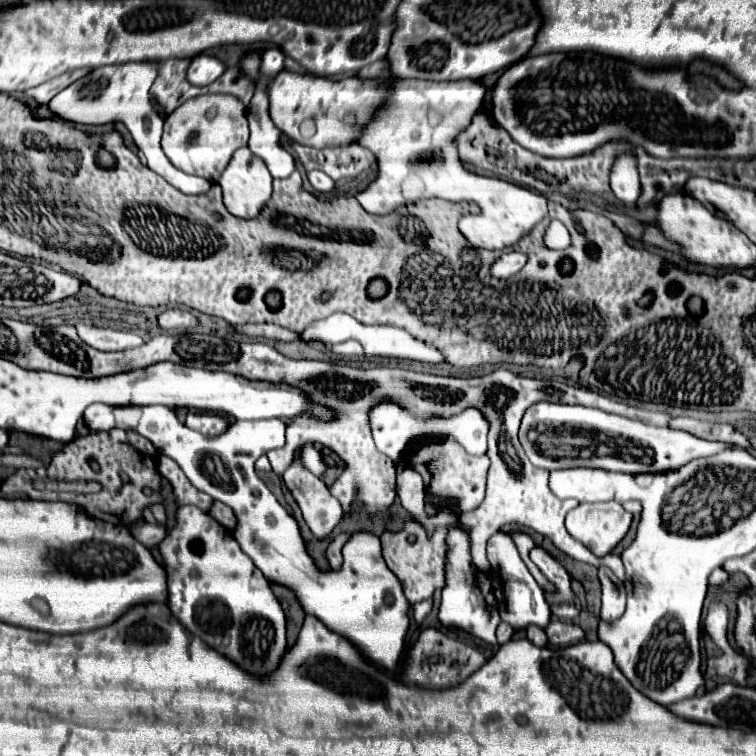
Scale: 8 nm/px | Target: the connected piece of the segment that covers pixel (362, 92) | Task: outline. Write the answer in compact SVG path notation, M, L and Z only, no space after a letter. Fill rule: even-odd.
M280 71L268 81L268 99L270 99L270 117L276 127L302 145L310 147L334 147L334 145L350 145L358 135L362 125L370 119L372 111L384 101L388 95L386 85L382 83L362 83L356 77L350 79L324 79L314 75L300 75L290 71ZM310 119L316 127L316 133L304 137L300 127Z

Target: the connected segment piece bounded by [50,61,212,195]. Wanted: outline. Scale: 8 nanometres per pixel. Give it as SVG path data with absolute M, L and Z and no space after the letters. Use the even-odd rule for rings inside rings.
M128 61L120 65L98 67L86 77L78 79L78 89L64 89L62 105L50 105L50 111L66 121L84 123L84 125L104 125L104 123L122 121L132 133L132 139L138 145L138 149L146 155L148 167L152 171L162 175L170 185L174 185L182 193L188 193L188 195L206 193L212 183L202 177L186 175L184 171L176 169L160 147L162 117L154 113L154 107L150 103L150 93L148 93L152 81L158 75L158 69L160 69L160 61Z

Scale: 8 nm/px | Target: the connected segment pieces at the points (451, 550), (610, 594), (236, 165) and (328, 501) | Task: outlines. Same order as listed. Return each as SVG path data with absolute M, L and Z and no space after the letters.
M450 527L446 533L446 585L441 592L438 619L444 628L456 627L480 638L490 645L496 645L496 627L500 615L496 607L490 607L478 585L478 569L470 555L470 535L460 527Z
M606 567L598 569L598 579L600 579L602 591L600 619L613 622L620 618L626 609L624 583L620 579L616 579L616 575Z
M242 147L242 149L238 149L238 153L234 153L234 157L230 159L230 163L224 169L224 173L222 173L218 183L220 183L222 193L224 193L226 209L232 215L244 217L244 219L256 217L258 209L262 209L262 205L270 199L270 193L272 193L272 175L268 173L264 161L254 157L248 151L248 147Z
M292 463L284 473L284 483L292 491L298 507L302 509L304 521L310 531L322 539L326 537L344 517L340 501L332 497L326 483L312 475L306 467Z

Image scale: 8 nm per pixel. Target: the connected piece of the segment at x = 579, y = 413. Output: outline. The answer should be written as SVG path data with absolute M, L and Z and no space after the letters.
M534 403L522 417L520 443L532 461L542 469L598 467L622 473L660 473L674 471L698 459L722 453L734 445L722 441L704 441L692 433L668 427L652 427L600 409L558 403Z

